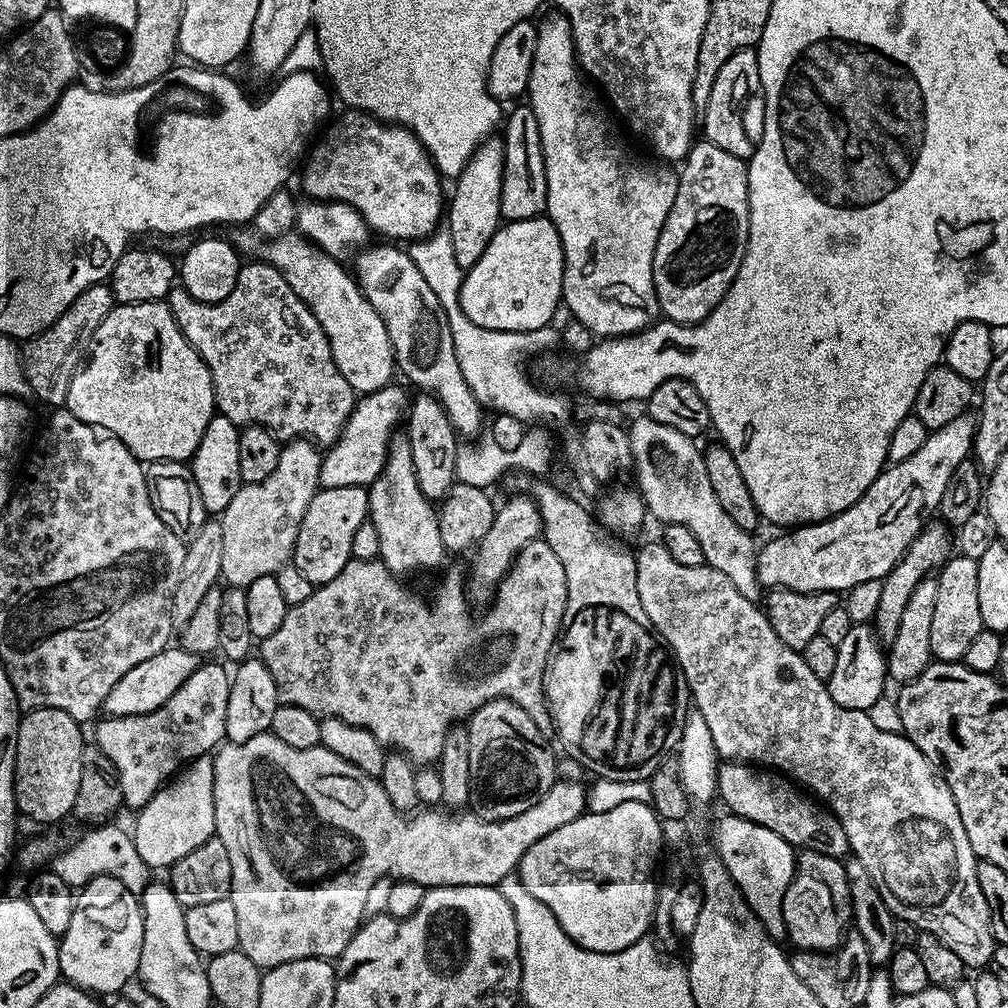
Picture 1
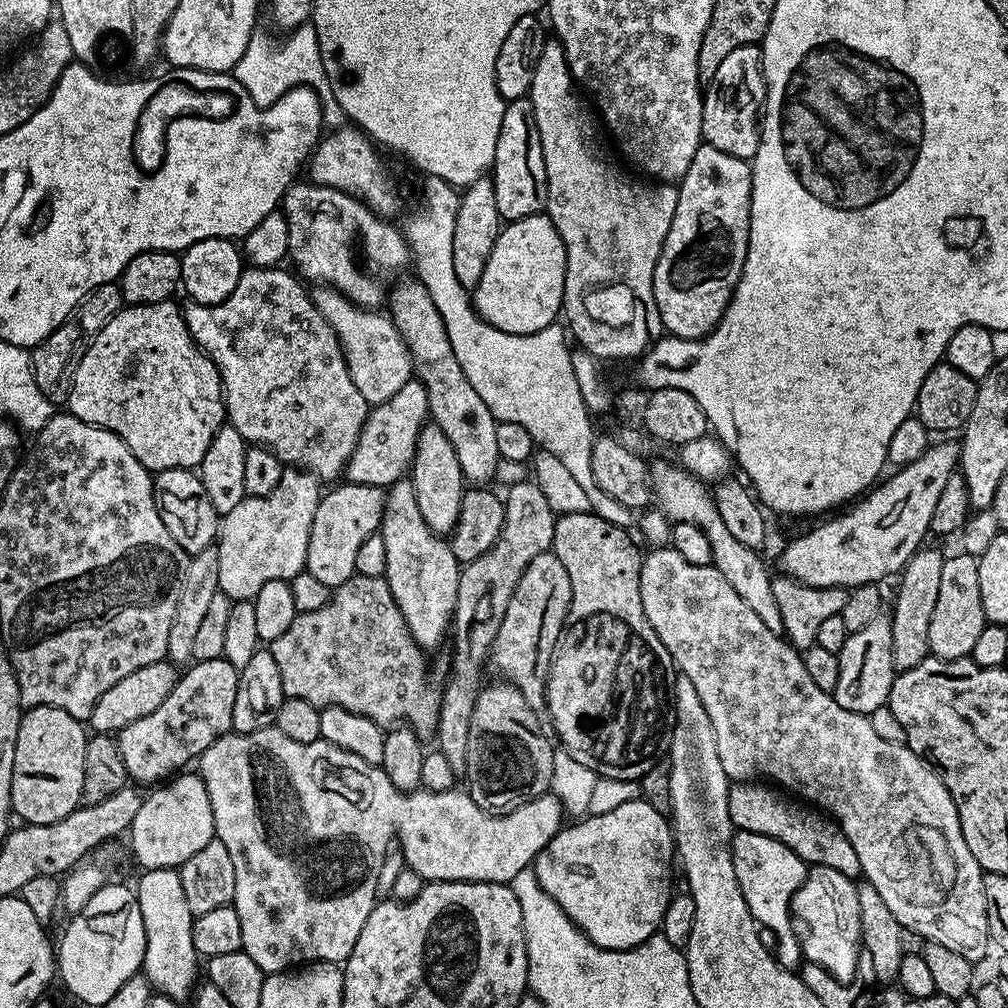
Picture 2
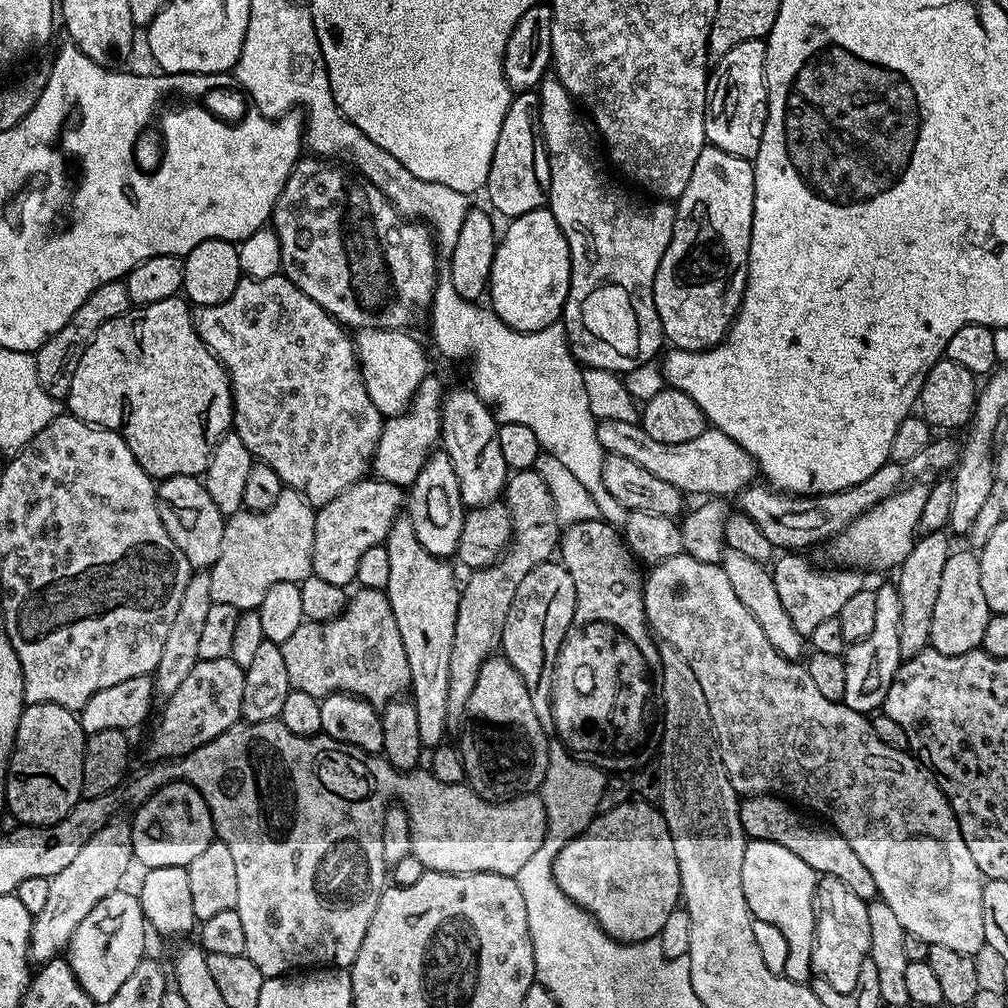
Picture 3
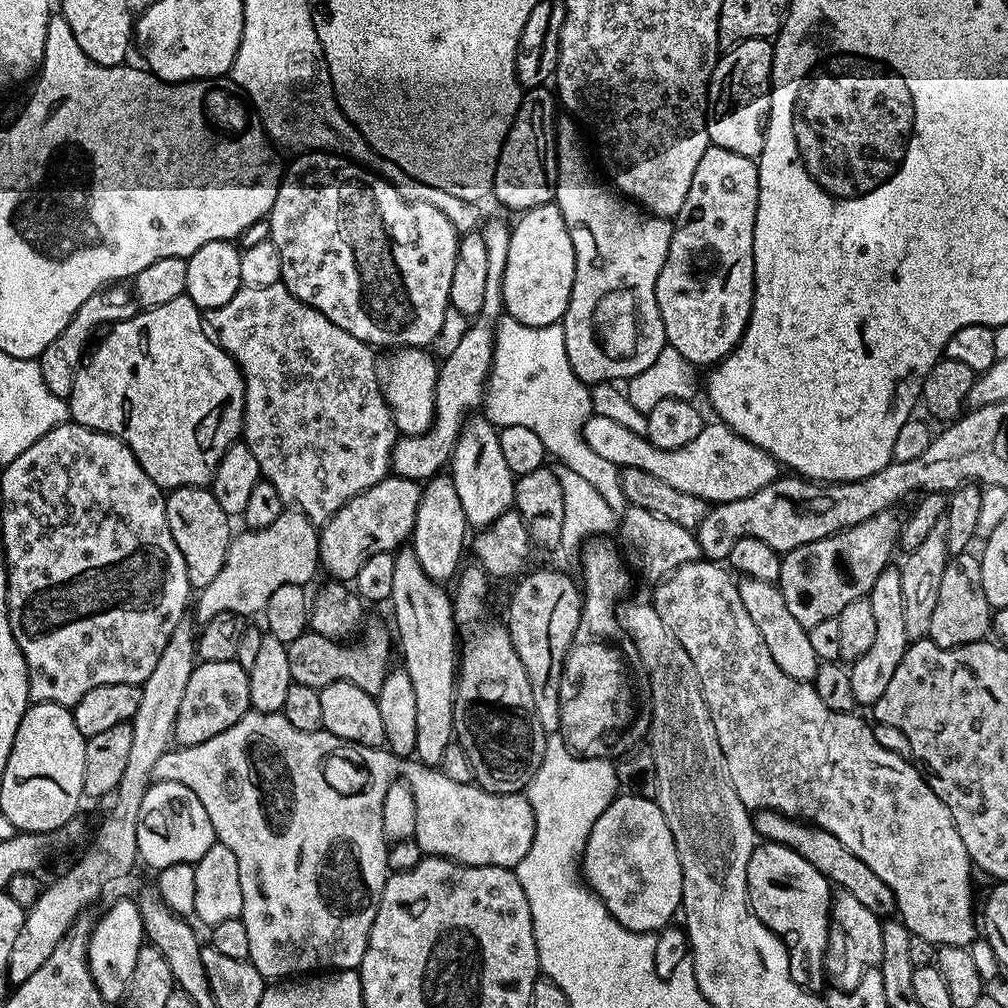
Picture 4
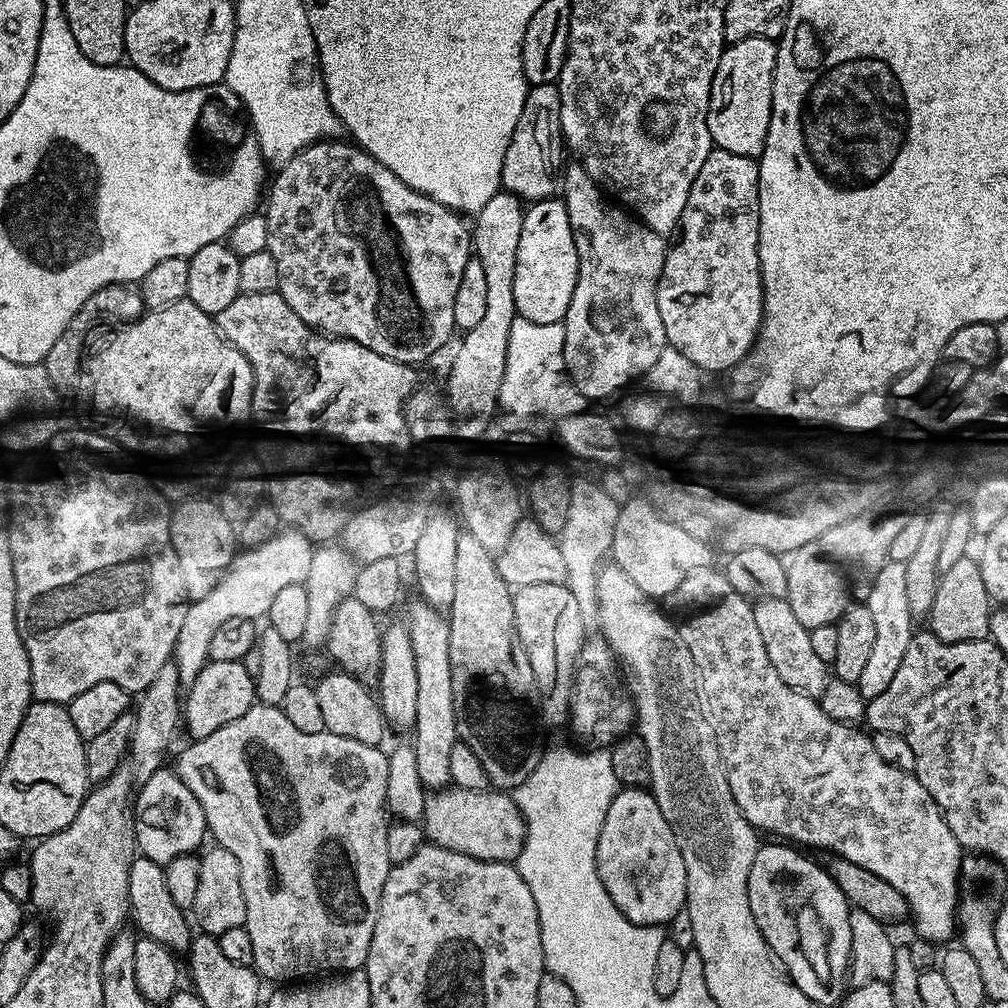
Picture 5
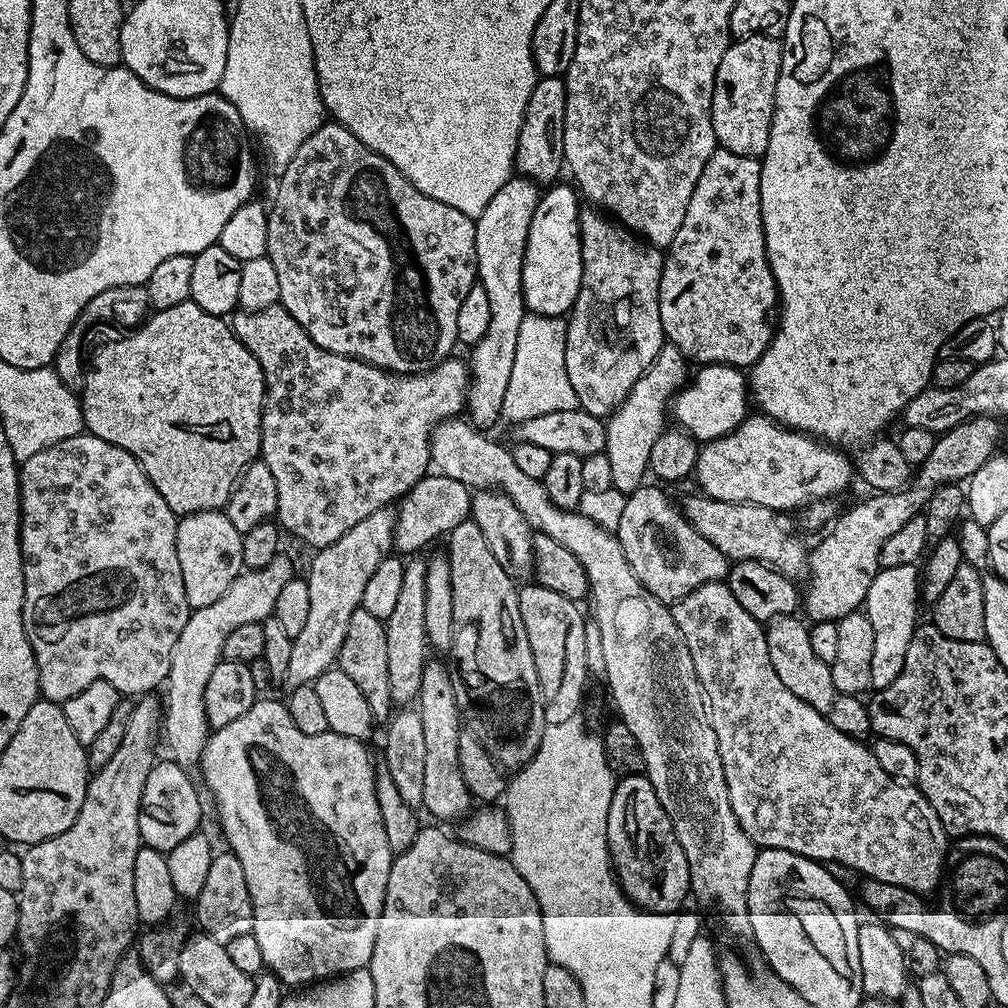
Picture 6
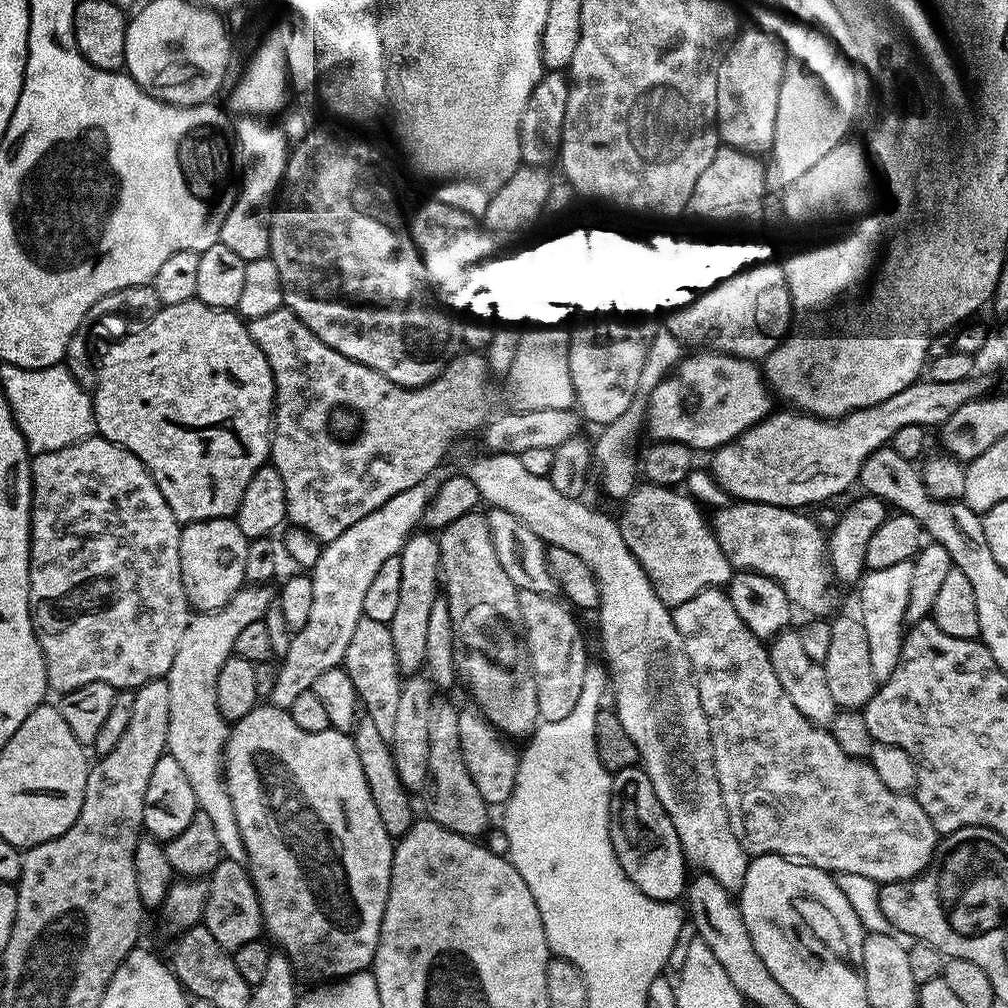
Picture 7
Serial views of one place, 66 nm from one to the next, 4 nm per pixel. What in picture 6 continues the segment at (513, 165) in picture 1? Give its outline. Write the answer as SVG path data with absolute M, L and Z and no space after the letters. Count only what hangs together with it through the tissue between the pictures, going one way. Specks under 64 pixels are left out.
M540 76L530 94L530 98L526 102L524 121L518 134L515 171L524 179L533 181L540 186L548 186L561 179L560 168L562 172L562 165L564 164L564 111L566 110L567 93L568 91L561 77Z

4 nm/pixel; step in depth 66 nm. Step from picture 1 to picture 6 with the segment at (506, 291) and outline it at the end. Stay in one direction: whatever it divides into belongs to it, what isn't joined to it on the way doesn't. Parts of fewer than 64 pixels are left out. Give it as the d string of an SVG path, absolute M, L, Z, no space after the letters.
M553 183L541 195L538 206L534 210L534 218L530 218L526 254L522 262L522 294L525 309L537 316L563 317L571 309L573 302L576 301L576 295L580 292L582 200L571 183L568 183L569 185L564 183Z

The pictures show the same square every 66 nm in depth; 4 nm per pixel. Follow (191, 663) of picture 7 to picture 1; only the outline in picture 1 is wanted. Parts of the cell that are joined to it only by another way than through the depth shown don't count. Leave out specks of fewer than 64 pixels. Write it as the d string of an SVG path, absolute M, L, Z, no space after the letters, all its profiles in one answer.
M311 439L289 440L281 447L274 474L257 484L244 484L230 506L219 517L222 526L223 583L233 588L247 589L254 578L276 573L292 559L298 528L306 514L306 506L320 488L322 452Z

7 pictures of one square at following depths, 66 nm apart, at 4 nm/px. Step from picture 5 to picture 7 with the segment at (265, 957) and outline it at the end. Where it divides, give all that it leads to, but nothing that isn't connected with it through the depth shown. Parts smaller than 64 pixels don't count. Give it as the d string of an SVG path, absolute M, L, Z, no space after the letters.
M271 702L257 703L250 714L231 725L224 747L224 784L228 787L230 802L234 802L234 818L238 818L238 830L248 855L246 867L252 873L252 884L260 899L267 935L276 939L275 947L288 957L297 977L304 979L305 976L312 980L308 982L331 982L339 980L341 976L371 969L390 890L394 838L386 834L386 826L382 826L382 818L378 818L378 810L374 807L374 798L370 798L370 786L366 786L366 774L362 774L358 750L354 750L351 735L333 727L318 730L318 734L310 734L295 724L287 710L276 708Z

